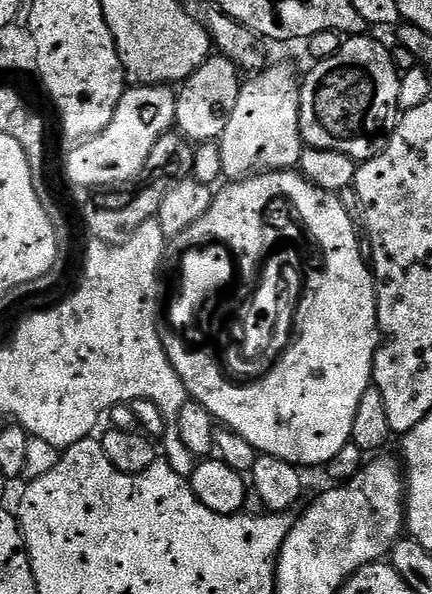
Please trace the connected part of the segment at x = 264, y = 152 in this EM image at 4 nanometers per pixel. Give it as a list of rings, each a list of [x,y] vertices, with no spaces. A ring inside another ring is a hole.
[[[274,64],[251,75],[236,98],[236,110],[217,141],[223,177],[237,182],[260,172],[284,172],[298,168],[302,157],[300,134],[300,80],[286,64]]]

